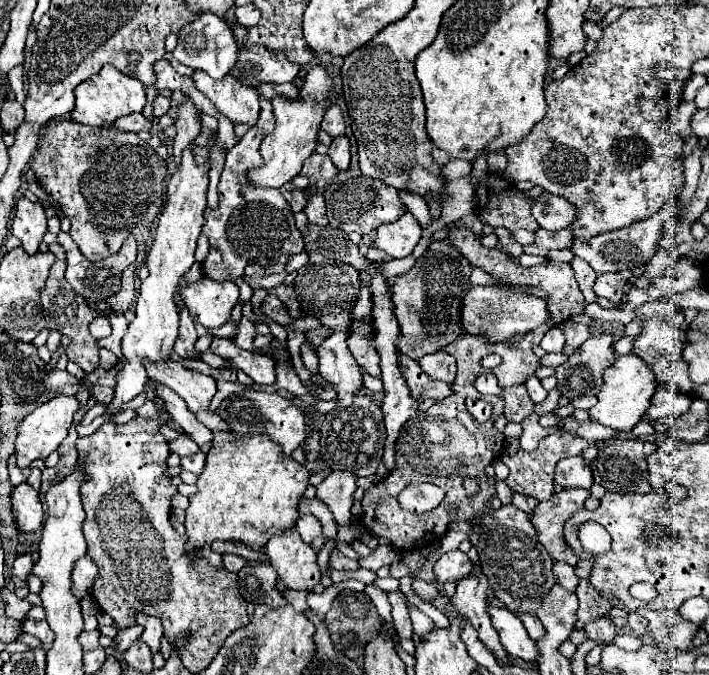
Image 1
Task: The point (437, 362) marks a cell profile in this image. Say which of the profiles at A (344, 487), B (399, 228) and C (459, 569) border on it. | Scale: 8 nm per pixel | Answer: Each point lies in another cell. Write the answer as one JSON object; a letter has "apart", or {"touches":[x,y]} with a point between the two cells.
{"A":"apart","B":"apart","C":"apart"}

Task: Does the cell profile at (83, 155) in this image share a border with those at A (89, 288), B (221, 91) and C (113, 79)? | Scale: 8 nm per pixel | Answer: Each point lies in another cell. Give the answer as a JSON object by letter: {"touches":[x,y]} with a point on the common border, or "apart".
{"A":{"touches":[78,247]},"B":"apart","C":{"touches":[88,124]}}

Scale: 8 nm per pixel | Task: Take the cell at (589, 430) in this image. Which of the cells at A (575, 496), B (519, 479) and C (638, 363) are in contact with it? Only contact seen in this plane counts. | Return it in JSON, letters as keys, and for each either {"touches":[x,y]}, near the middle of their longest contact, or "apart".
{"A":"apart","B":{"touches":[576,435]},"C":{"touches":[605,425]}}

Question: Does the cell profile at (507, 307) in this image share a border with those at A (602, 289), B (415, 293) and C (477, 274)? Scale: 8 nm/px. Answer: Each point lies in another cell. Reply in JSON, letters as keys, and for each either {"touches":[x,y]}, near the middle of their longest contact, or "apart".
{"A":"apart","B":{"touches":[460,308]},"C":{"touches":[483,285]}}

